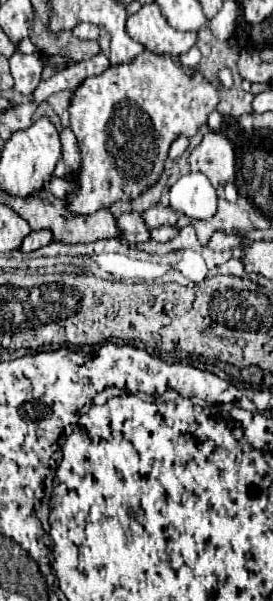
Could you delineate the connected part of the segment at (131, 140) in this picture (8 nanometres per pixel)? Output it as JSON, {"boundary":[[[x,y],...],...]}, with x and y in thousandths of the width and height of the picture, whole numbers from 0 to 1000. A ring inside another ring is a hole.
{"boundary":[[[542,83],[513,87],[484,103],[403,110],[366,126],[315,130],[264,156],[256,166],[256,213],[278,223],[293,256],[300,256],[300,280],[278,293],[286,319],[242,326],[249,346],[271,356],[337,356],[366,346],[403,346],[403,339],[447,333],[469,336],[491,329],[484,309],[513,303],[513,319],[579,303],[586,290],[601,286],[608,260],[623,240],[652,226],[703,230],[733,210],[755,206],[762,190],[791,183],[806,170],[806,153],[784,146],[769,130],[755,130],[733,116],[718,126],[681,123],[623,93],[579,93]]]}

